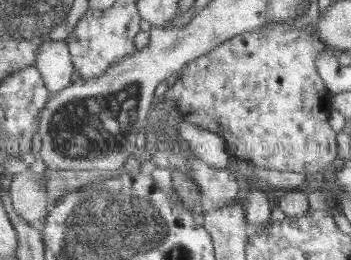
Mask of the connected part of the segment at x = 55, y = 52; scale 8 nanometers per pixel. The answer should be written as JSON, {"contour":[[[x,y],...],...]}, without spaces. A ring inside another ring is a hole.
{"contour":[[[49,41],[41,45],[37,63],[45,85],[53,95],[71,85],[75,66],[67,42]]]}

